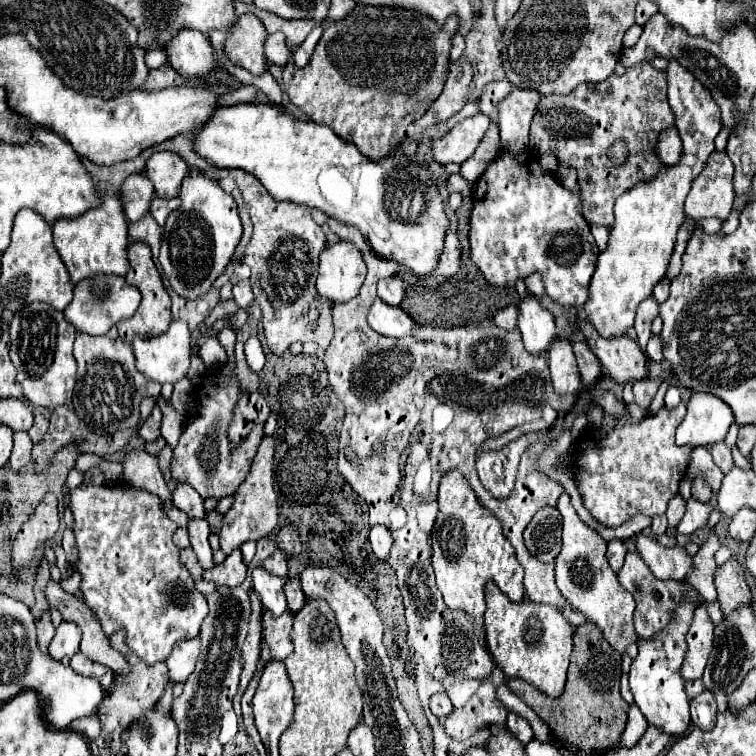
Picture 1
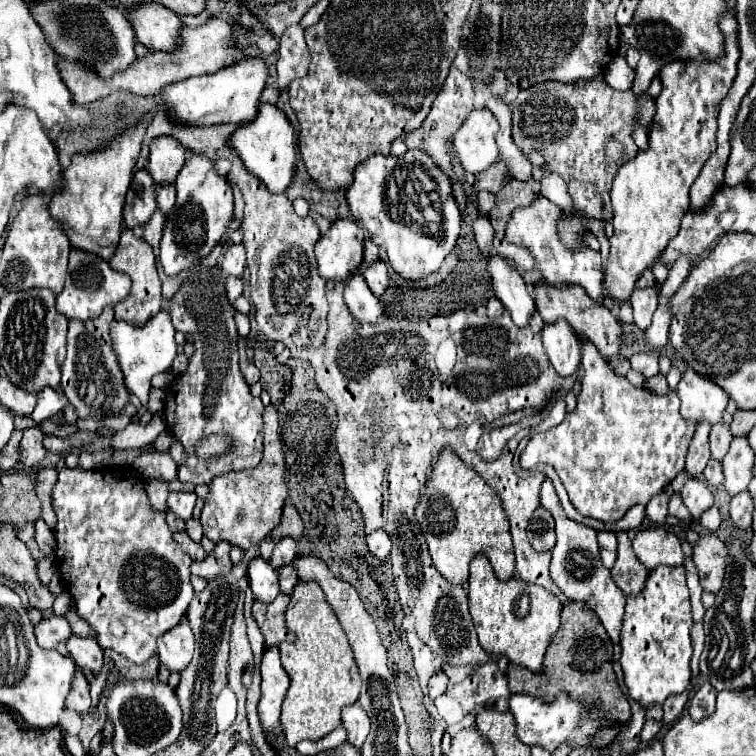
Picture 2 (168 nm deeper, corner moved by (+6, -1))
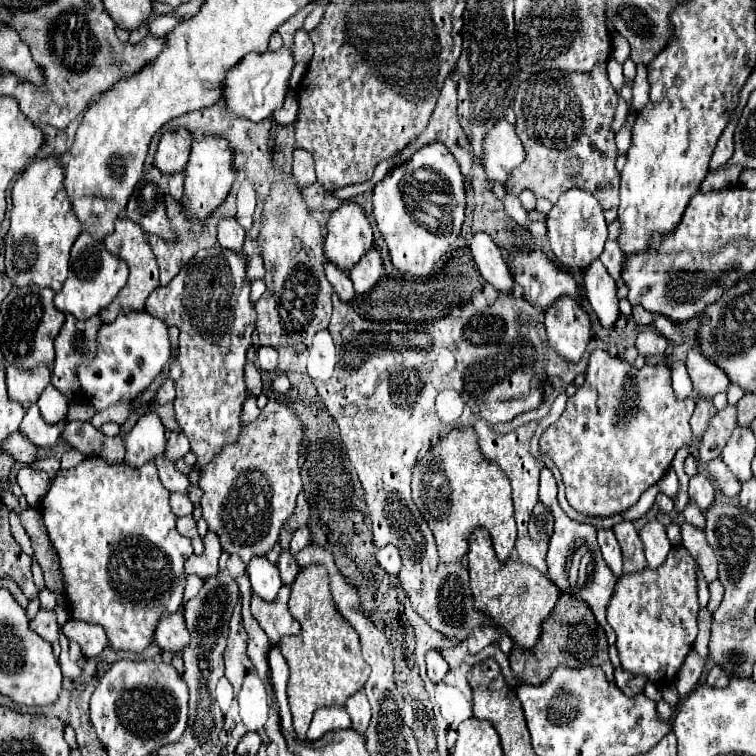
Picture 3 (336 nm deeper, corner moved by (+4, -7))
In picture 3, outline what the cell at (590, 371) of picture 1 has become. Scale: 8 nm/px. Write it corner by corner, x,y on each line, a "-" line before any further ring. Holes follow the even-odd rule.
594,350
588,360
586,380
578,392
568,398
566,410
556,424
552,424
540,438
540,454
554,460
566,486
568,504
586,516
614,516
626,512
650,486
658,484
670,470
676,452
692,444
690,418
694,414
696,398
678,400
670,384
668,366
634,368
626,360
614,358
604,350

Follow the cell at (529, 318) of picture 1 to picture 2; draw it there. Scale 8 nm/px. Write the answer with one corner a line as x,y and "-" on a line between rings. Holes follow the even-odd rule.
492,254
488,258
488,274
492,278
496,296
500,298
504,308
510,310
512,320
518,326
526,326
528,318
536,310
536,304
534,304
534,298
530,296
522,276
518,274
518,270
502,256

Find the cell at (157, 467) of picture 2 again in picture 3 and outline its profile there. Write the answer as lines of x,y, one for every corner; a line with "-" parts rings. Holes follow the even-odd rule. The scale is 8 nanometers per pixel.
156,414
142,416
134,428
124,436
126,444
126,464
132,468
142,468
154,462
166,448
164,426

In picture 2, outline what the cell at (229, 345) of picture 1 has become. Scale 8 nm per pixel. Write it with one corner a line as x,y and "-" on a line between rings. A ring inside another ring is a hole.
198,266
198,276
186,280
174,298
168,300
166,312
172,316
172,324
176,330
184,330
184,334
194,336
194,354
190,356
186,374
178,376
166,390
166,408
164,420
172,426
174,438
182,442
188,452
188,460
178,468
180,482
192,484
210,484
210,480
218,474
226,474
232,470
254,468
262,460
262,410
264,404
260,398
250,394
250,386
242,378
238,368
238,348
236,342
240,338
234,322
234,306
226,296
224,274
222,268
-
212,432
228,432
234,438
234,448
230,454
216,458
198,458
194,454
194,444

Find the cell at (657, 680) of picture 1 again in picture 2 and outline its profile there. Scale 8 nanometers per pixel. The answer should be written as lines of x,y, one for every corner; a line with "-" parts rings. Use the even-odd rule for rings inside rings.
656,566
648,574
642,594
626,596
626,614
622,620
622,656
624,682
630,696
642,706
662,704
670,694
680,694
690,682
690,594
684,566

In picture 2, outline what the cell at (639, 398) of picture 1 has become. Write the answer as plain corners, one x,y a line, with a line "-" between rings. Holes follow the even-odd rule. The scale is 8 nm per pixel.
644,350
630,358
630,364
634,370
640,370
646,378
652,378
658,374
658,352
656,350

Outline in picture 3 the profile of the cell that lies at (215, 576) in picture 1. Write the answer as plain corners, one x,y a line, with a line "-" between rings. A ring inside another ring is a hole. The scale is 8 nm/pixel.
208,532
204,536
204,554
202,556
190,556
186,560
186,572
188,574
196,574
202,580
216,576
218,574
218,562
220,562
220,554
222,554
222,546
216,534

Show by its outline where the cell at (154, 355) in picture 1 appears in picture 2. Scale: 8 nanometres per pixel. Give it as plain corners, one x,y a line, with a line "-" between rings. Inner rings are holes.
160,312
154,318
150,318
150,322
146,322
144,326
132,326
128,322
112,320
110,322
110,338
112,338
112,346
114,346
114,354
118,358
118,364
122,366
122,376
124,376
124,382
126,382
126,390
130,394
138,396
142,404
146,404
148,402
148,392
150,392
150,380
156,374
170,370
170,366
172,366
172,362
178,354
170,314

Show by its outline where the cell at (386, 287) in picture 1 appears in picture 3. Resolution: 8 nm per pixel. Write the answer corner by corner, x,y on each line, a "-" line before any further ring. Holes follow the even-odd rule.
370,250
368,254
362,256
360,264
356,264
352,272
348,272
348,276
358,294
368,294
380,282
382,272
384,272
384,262
382,262
380,252

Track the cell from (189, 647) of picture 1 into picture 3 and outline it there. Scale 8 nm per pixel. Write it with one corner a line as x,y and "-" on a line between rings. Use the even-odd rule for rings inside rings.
176,612
176,616
166,616
160,620
160,628
156,628
154,642
160,646
162,652
180,654
190,644
190,634
184,624
184,614

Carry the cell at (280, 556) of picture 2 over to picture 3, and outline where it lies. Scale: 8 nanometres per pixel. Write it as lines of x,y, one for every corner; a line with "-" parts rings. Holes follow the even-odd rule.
298,528
298,530
294,532
292,540
290,540
290,552
292,552
292,554
300,552
308,542
310,542
310,532
308,532
308,528
302,528
302,530

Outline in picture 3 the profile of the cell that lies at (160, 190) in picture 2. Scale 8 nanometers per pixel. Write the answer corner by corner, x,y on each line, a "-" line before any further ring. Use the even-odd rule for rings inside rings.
176,174
176,176
170,176
170,180
168,180
168,192
176,202
182,200
182,192
184,192
184,178
182,176
184,174

